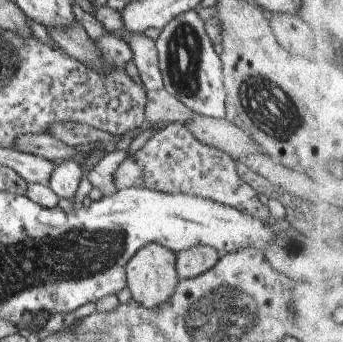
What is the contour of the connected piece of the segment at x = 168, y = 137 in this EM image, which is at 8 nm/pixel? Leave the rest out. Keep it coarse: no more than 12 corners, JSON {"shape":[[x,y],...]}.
{"shape":[[168,123],[117,166],[116,190],[268,208],[224,152]]}

